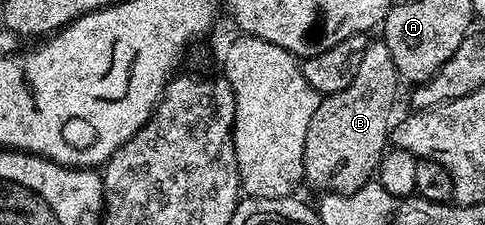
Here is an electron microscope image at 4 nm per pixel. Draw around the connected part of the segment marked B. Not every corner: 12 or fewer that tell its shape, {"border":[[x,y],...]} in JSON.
{"border":[[369,41],[342,92],[321,97],[304,178],[353,194],[390,146],[402,79]]}

